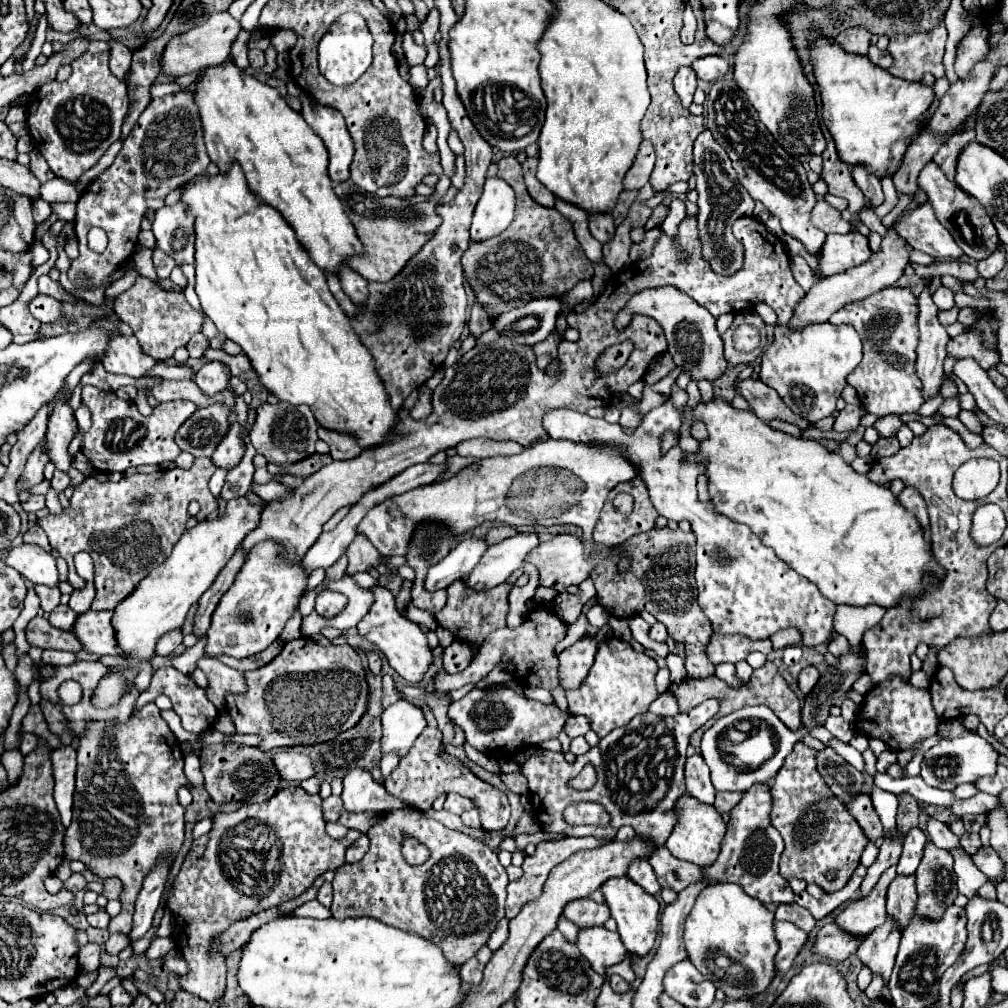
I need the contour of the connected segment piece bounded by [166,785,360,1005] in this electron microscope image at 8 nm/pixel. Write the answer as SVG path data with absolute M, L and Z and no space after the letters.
M286 785L264 803L244 803L232 813L212 815L210 833L192 843L192 849L188 851L180 873L174 879L166 901L176 923L176 931L172 933L174 943L190 965L190 973L180 977L180 985L184 991L198 995L212 1005L222 1005L226 987L226 965L218 953L210 957L210 941L218 933L228 929L234 921L302 895L324 871L344 865L346 847L358 839L360 831L350 829L344 839L332 839L326 833L324 825L326 821L322 815L322 797L306 793L300 785Z

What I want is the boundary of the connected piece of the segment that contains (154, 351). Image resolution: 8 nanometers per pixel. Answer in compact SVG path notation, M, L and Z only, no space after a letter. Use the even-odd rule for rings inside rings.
M138 277L136 283L114 299L116 315L132 327L142 351L156 361L170 359L178 347L184 347L194 333L200 331L202 313L192 309L182 293L164 289L162 285L150 281L148 277Z

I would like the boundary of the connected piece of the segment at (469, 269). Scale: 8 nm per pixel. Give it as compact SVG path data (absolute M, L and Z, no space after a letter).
M516 155L502 158L498 162L496 176L504 179L515 192L516 217L502 235L496 235L492 239L482 241L482 243L472 243L470 241L466 253L462 255L464 273L468 275L468 281L470 281L472 289L474 289L476 301L482 305L482 309L486 313L506 313L506 311L512 311L514 307L526 305L532 299L552 297L552 295L560 297L568 289L574 287L574 279L576 279L576 283L580 283L582 279L592 277L592 273L594 273L592 263L588 261L588 257L582 251L582 247L580 247L580 243L578 243L578 239L574 235L574 227L572 227L570 219L566 219L554 207L540 207L540 203L536 203L528 195L528 191L524 187L524 177L522 177L522 165L518 163Z

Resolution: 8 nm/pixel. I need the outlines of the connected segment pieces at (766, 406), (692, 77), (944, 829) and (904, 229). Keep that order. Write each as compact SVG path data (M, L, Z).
M744 379L744 383L734 383L734 391L738 391L748 401L750 409L764 421L784 419L800 425L802 429L808 427L808 421L794 415L780 399L780 395L776 395L776 391L772 391L772 387L764 385L760 379Z
M680 67L674 77L674 89L682 101L682 107L688 109L692 105L692 95L696 91L696 73L692 67Z
M928 815L928 823L926 823L926 831L930 835L930 839L940 847L944 845L946 849L960 849L960 837L956 837L946 823L934 819Z
M928 201L920 207L906 209L904 215L900 215L898 223L892 227L896 227L896 233L906 239L912 249L924 251L930 257L958 259L962 255L962 249L956 245L950 231L940 225Z

